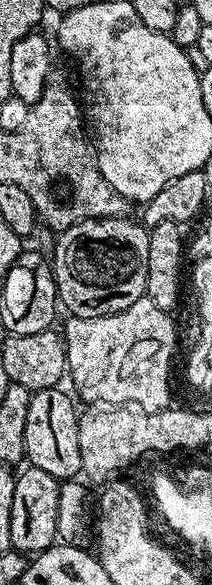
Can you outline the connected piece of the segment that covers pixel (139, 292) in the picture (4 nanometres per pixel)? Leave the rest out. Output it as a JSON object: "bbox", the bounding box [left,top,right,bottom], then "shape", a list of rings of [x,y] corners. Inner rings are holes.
{"bbox":[51,217,149,319],"shape":[[[122,217],[120,219],[88,219],[79,225],[71,225],[66,231],[60,232],[56,236],[57,249],[51,254],[51,266],[53,268],[53,276],[57,282],[57,297],[62,308],[69,310],[68,314],[75,319],[94,319],[95,317],[103,317],[111,313],[119,313],[123,309],[127,309],[131,305],[135,305],[135,301],[146,298],[145,290],[147,289],[147,245],[149,244],[148,230],[140,222],[132,223],[132,218]]]}

